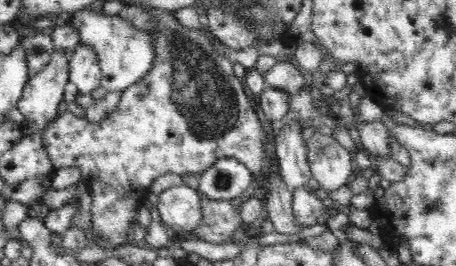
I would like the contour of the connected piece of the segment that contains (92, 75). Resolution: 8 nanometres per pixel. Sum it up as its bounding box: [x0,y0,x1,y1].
[68,42,102,95]

